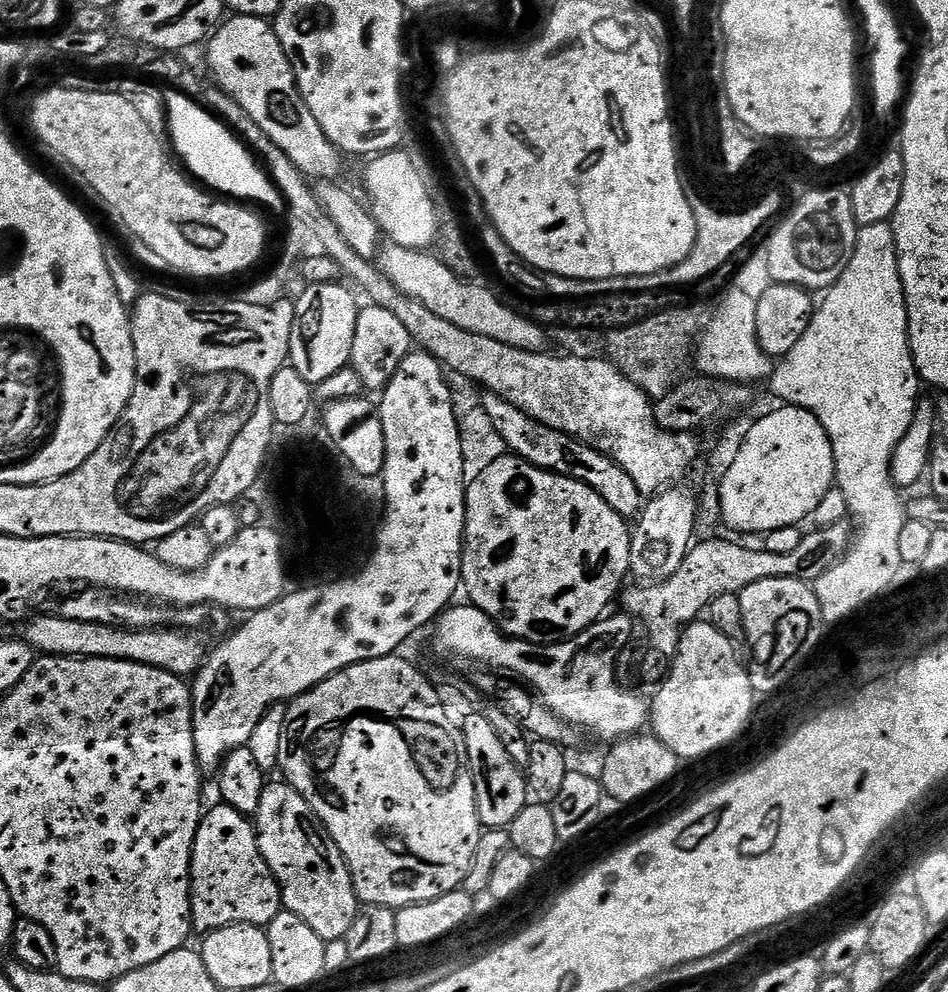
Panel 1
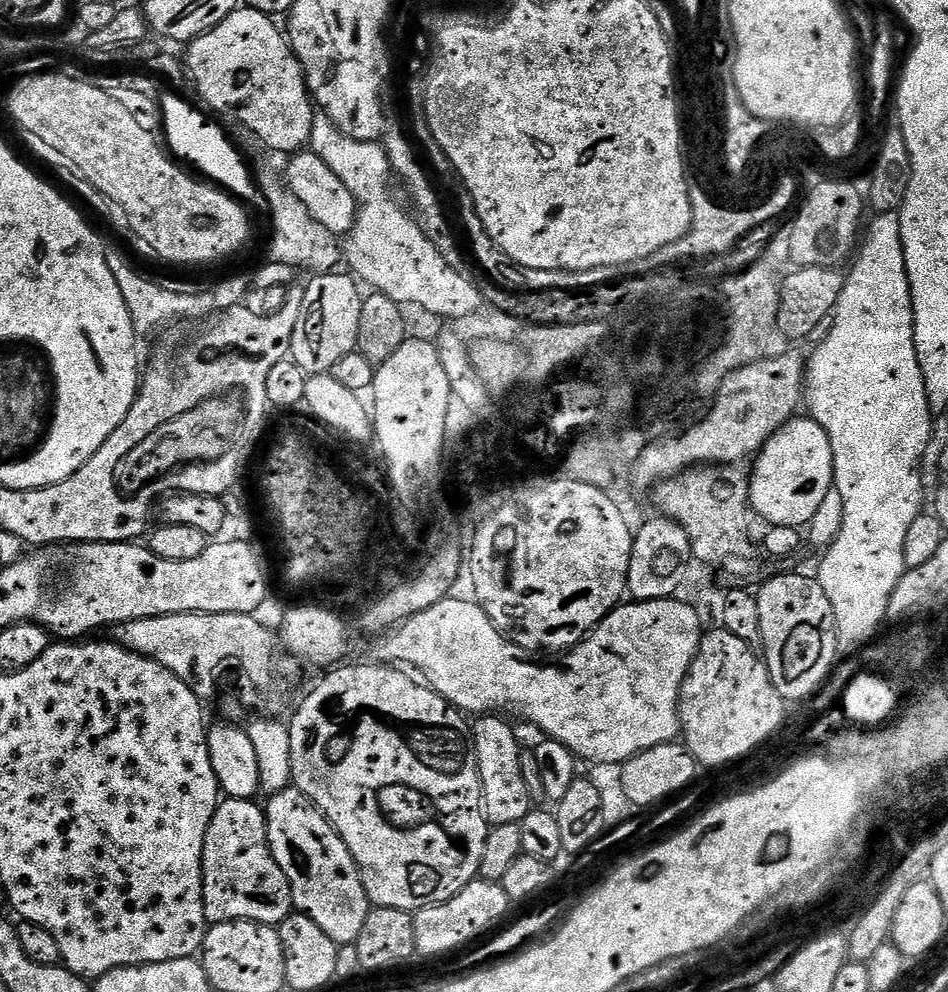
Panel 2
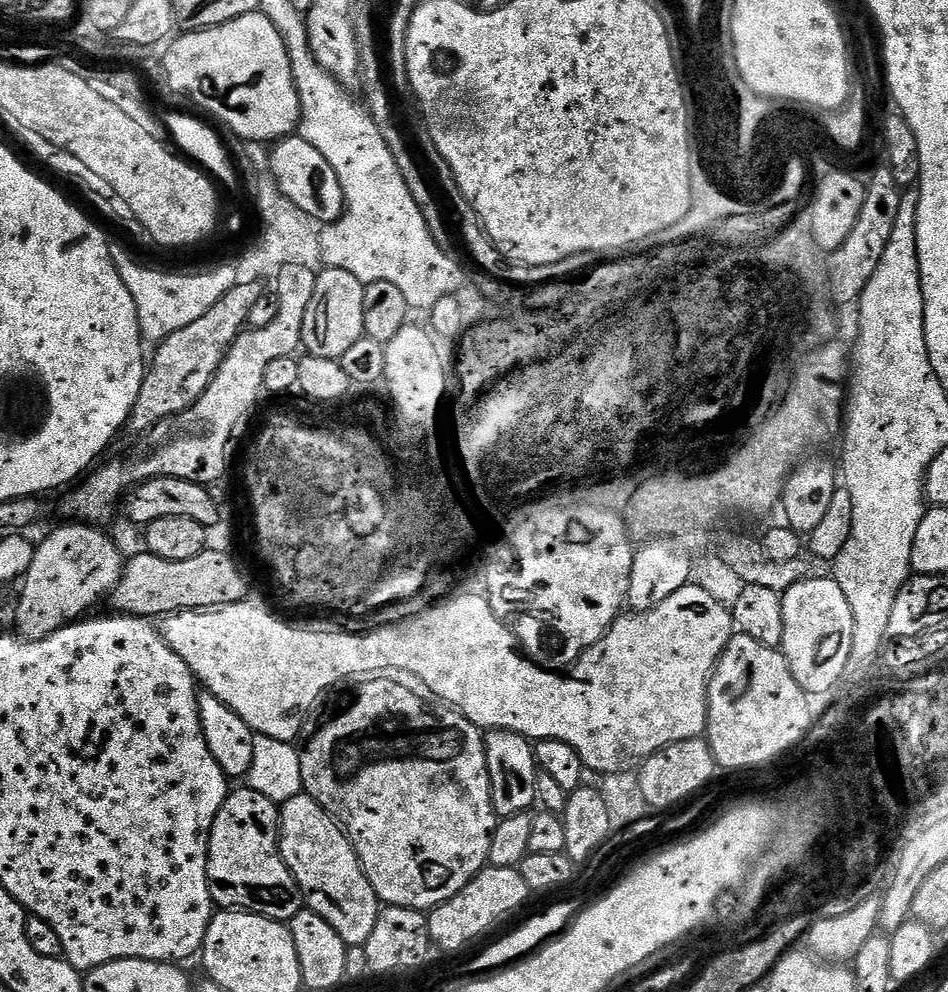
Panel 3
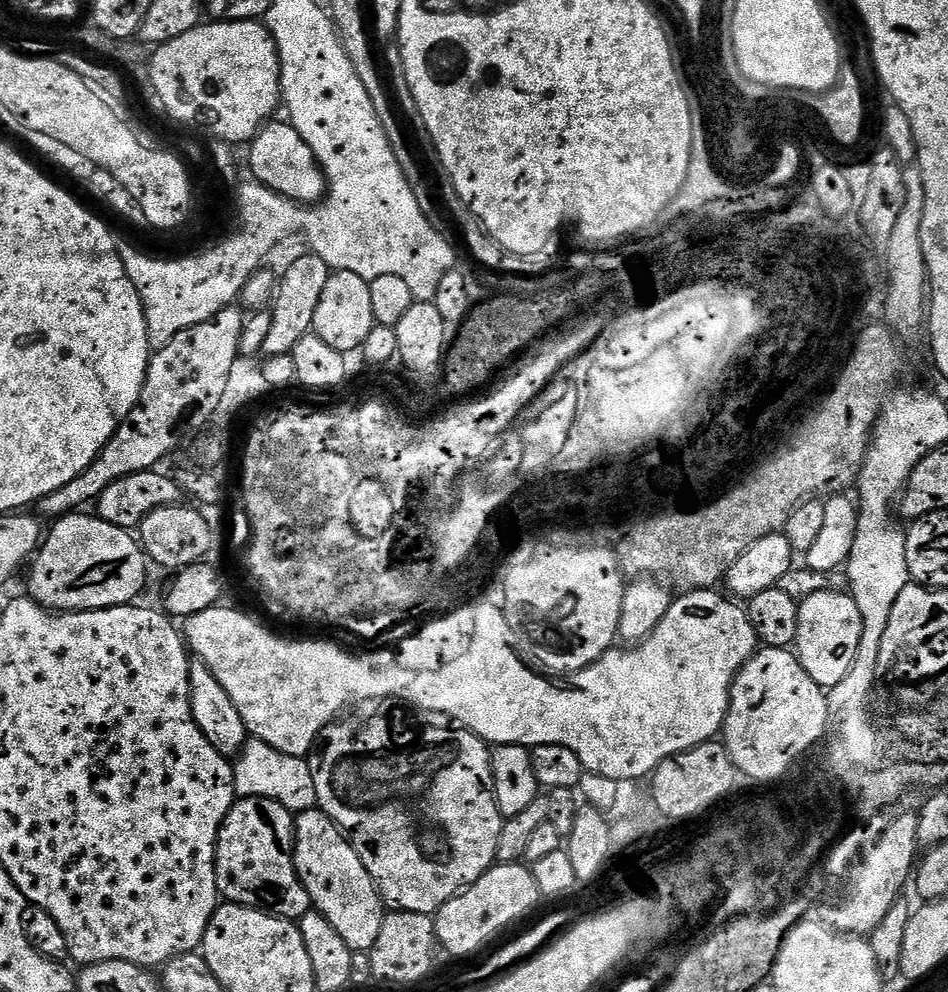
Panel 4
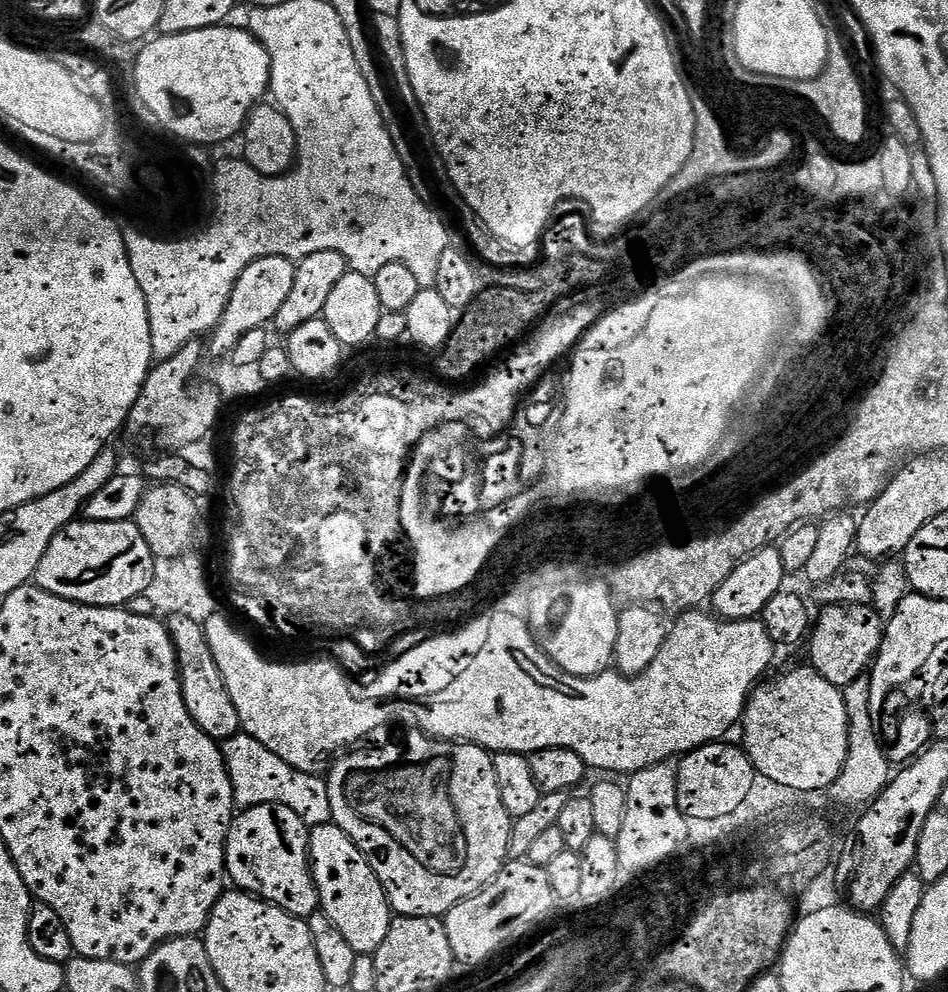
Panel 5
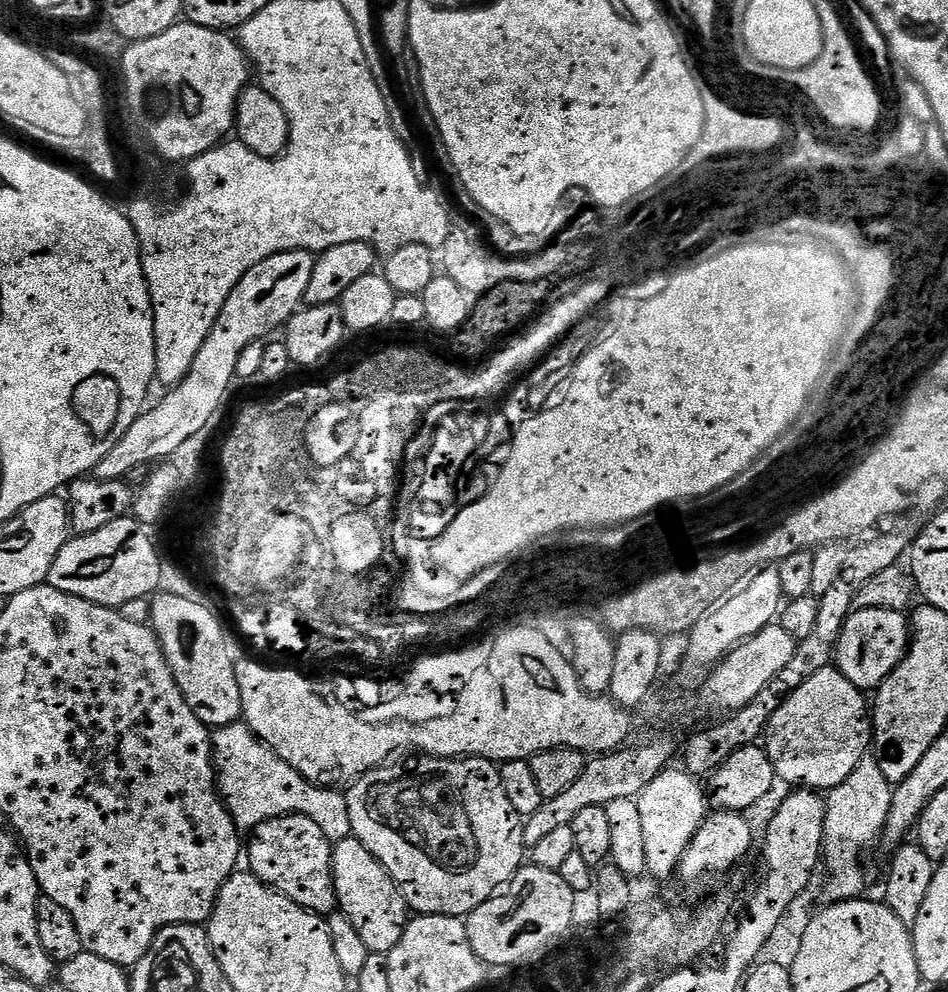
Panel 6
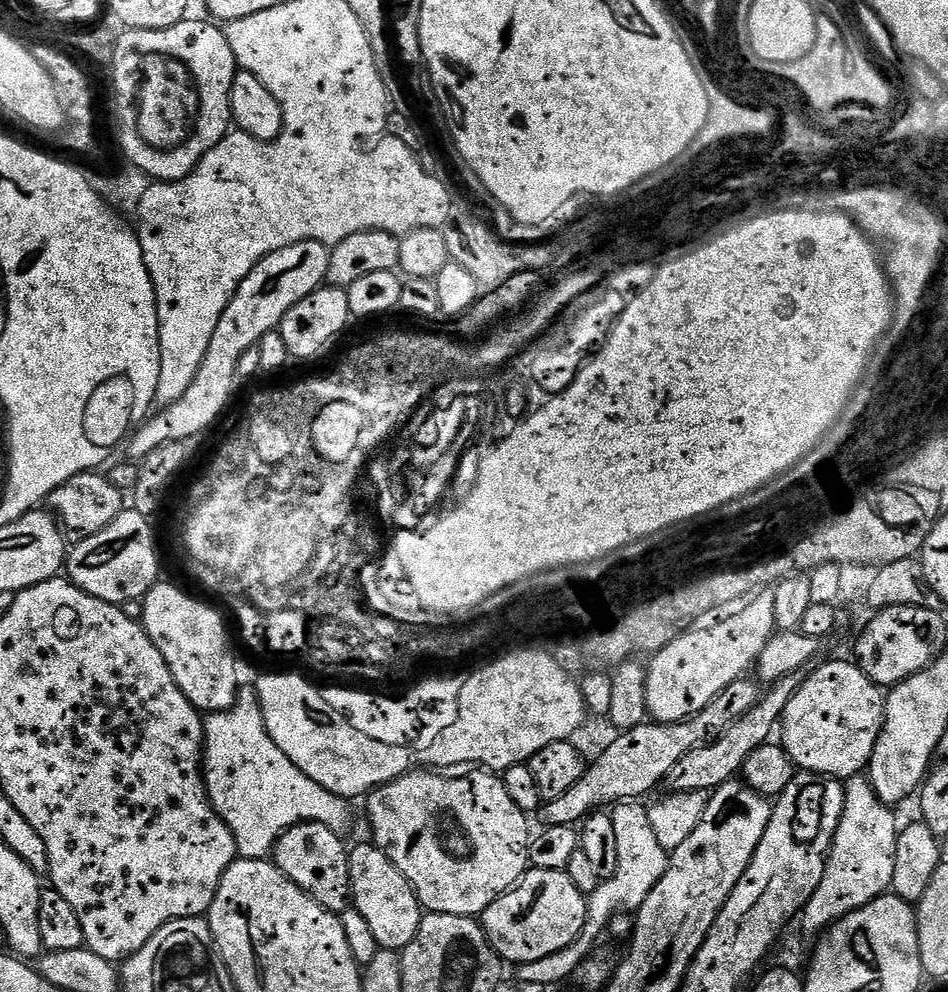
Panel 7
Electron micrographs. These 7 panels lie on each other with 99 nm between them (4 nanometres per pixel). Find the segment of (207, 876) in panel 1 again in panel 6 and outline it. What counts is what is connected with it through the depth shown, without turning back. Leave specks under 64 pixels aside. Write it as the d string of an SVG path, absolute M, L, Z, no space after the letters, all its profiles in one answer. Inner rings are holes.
M300 812L279 816L251 829L246 840L246 868L263 884L277 888L290 902L298 902L308 912L329 917L337 911L336 891L332 885L332 845L322 826Z

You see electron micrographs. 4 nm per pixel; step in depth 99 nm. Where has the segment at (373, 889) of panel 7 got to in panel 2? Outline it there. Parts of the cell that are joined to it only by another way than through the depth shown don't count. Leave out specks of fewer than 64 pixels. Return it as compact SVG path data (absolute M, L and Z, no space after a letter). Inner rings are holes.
M289 786L280 792L273 792L267 800L264 817L268 823L268 845L274 862L278 862L282 874L286 874L286 882L290 882L293 909L314 918L314 923L337 946L355 944L358 934L362 934L362 926L366 926L370 905L366 890L362 886L360 871L346 842L342 842L340 835L332 829L330 821L296 787Z

